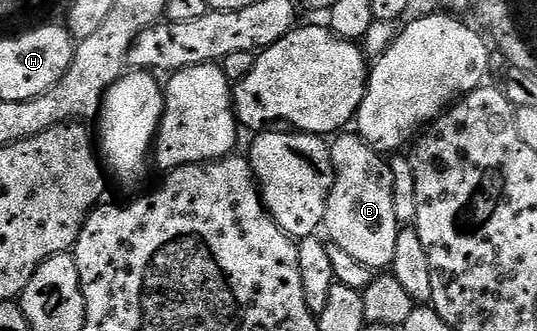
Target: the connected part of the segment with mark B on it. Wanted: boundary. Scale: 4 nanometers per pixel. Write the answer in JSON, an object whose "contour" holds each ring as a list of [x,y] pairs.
{"contour":[[[341,133],[332,140],[329,152],[333,162],[333,188],[325,210],[324,230],[329,230],[332,243],[349,253],[355,261],[372,269],[389,269],[395,257],[395,245],[399,224],[395,217],[394,198],[392,196],[392,166],[385,164],[386,156],[376,151],[369,143],[364,143],[356,133]]]}

